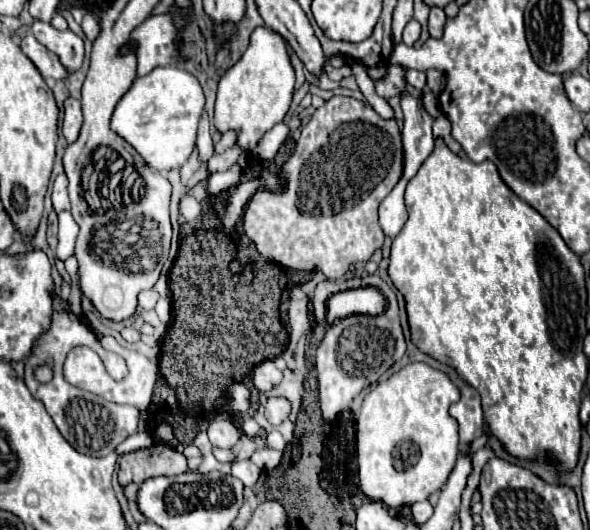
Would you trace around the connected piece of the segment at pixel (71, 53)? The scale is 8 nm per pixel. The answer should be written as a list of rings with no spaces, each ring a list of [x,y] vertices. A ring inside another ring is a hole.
[[[35,20],[31,26],[33,36],[53,54],[69,72],[75,72],[83,64],[83,40],[71,30],[55,30],[51,24]]]

